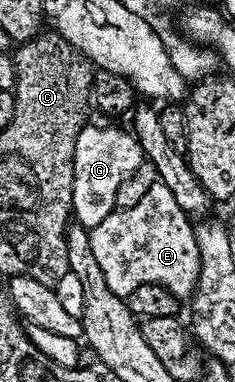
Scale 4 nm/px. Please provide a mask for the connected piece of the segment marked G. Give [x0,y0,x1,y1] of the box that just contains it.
[71,124,144,230]

